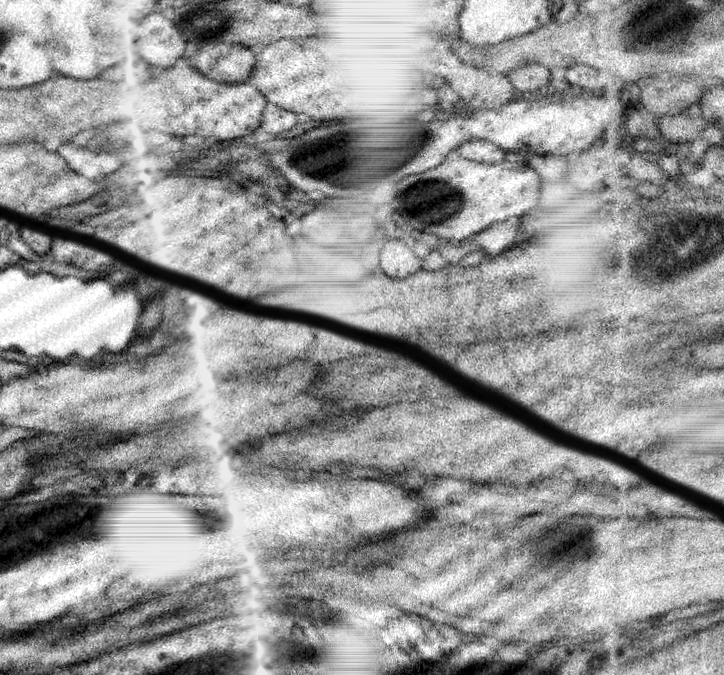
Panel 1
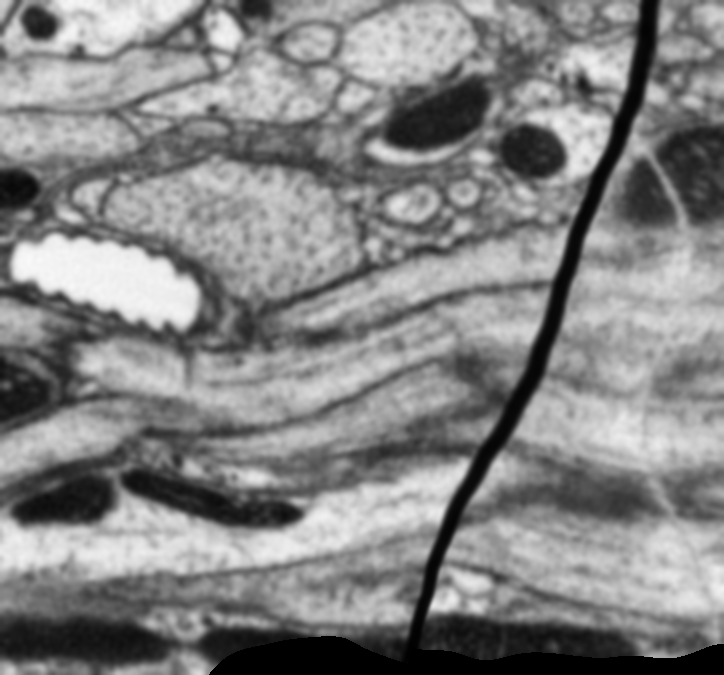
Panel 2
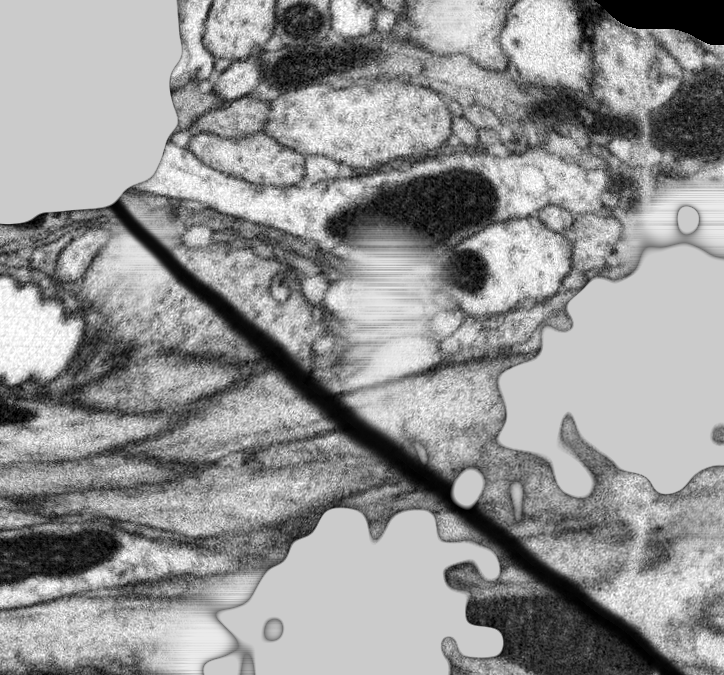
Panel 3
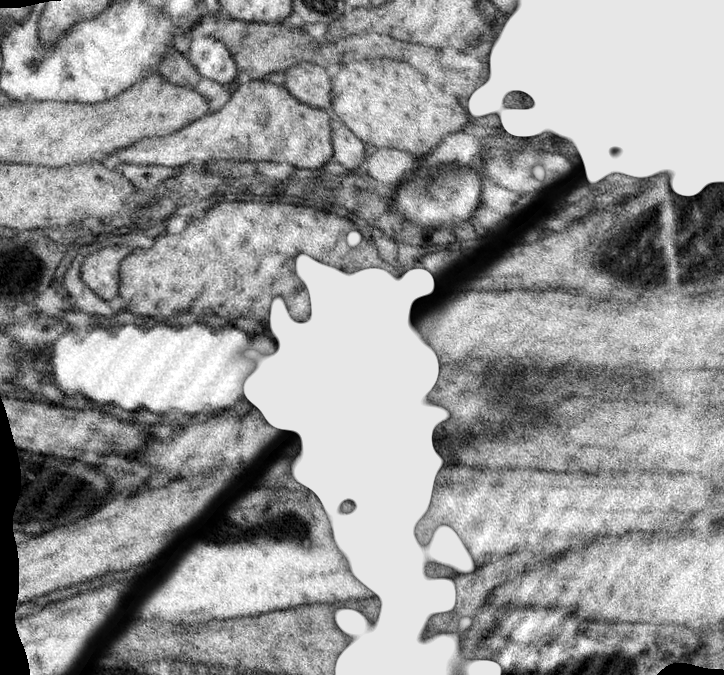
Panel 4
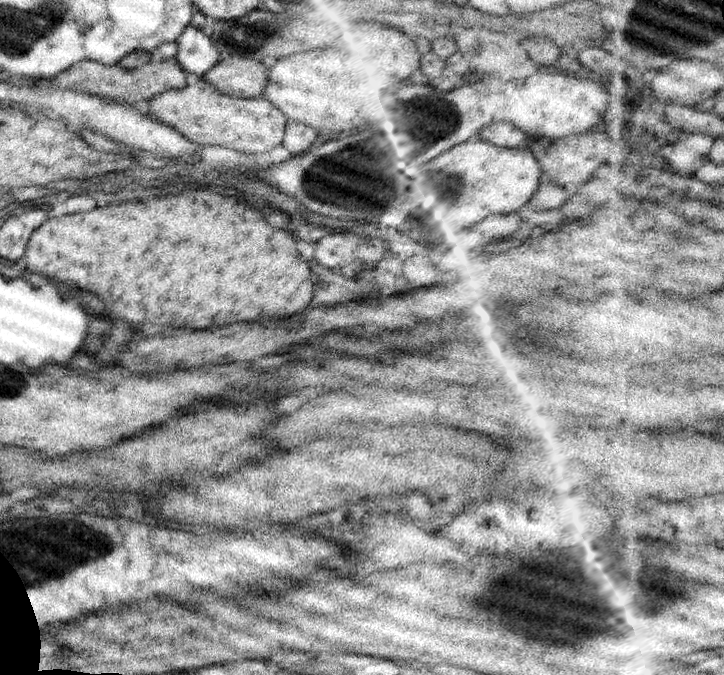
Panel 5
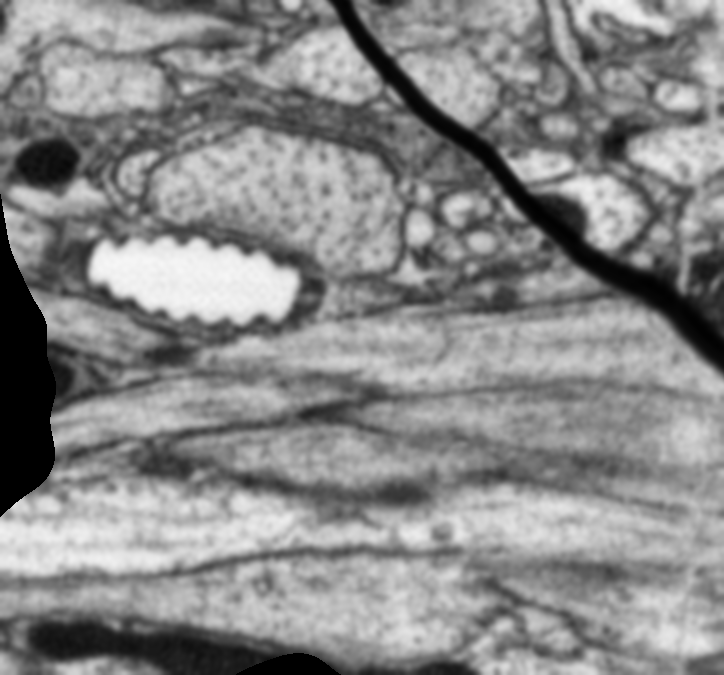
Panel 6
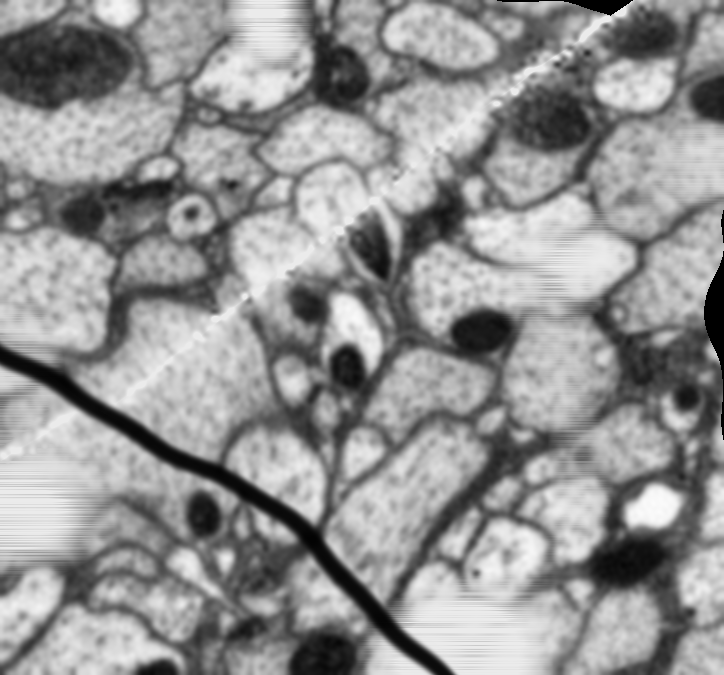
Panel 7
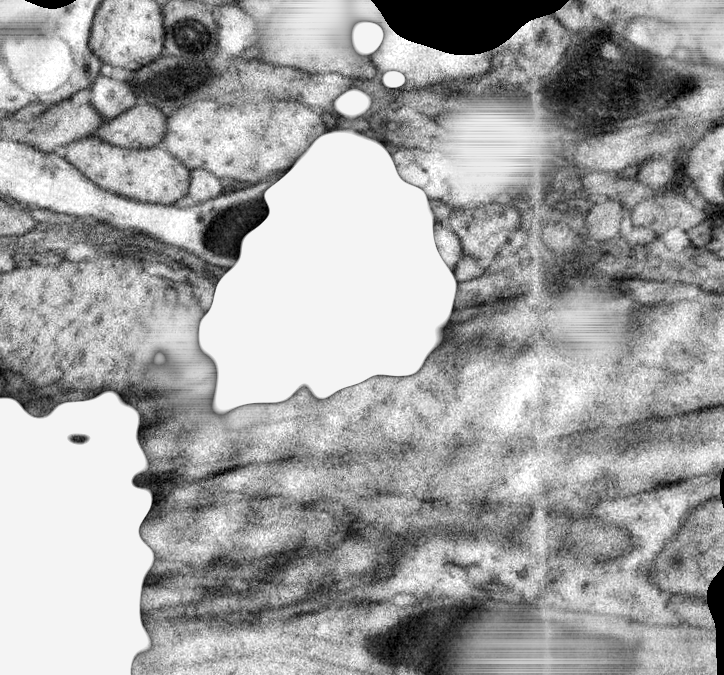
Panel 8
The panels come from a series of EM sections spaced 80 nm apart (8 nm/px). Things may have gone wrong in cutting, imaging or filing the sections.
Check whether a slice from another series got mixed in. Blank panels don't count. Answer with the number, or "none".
7

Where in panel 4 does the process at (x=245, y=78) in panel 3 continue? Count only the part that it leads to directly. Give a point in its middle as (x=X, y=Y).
(x=211, y=60)

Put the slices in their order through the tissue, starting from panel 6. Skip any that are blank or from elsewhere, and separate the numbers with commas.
6, 4, 2, 1, 5, 8, 3

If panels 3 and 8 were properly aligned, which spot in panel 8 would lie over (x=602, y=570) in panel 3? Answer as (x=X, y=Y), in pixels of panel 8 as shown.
(x=515, y=535)

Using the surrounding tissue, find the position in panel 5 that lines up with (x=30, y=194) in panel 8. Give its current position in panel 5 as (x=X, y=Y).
(x=121, y=141)

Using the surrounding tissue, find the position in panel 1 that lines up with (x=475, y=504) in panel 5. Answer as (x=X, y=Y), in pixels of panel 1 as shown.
(x=478, y=474)

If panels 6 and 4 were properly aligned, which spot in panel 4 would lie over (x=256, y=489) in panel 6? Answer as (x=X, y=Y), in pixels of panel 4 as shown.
(x=271, y=525)

